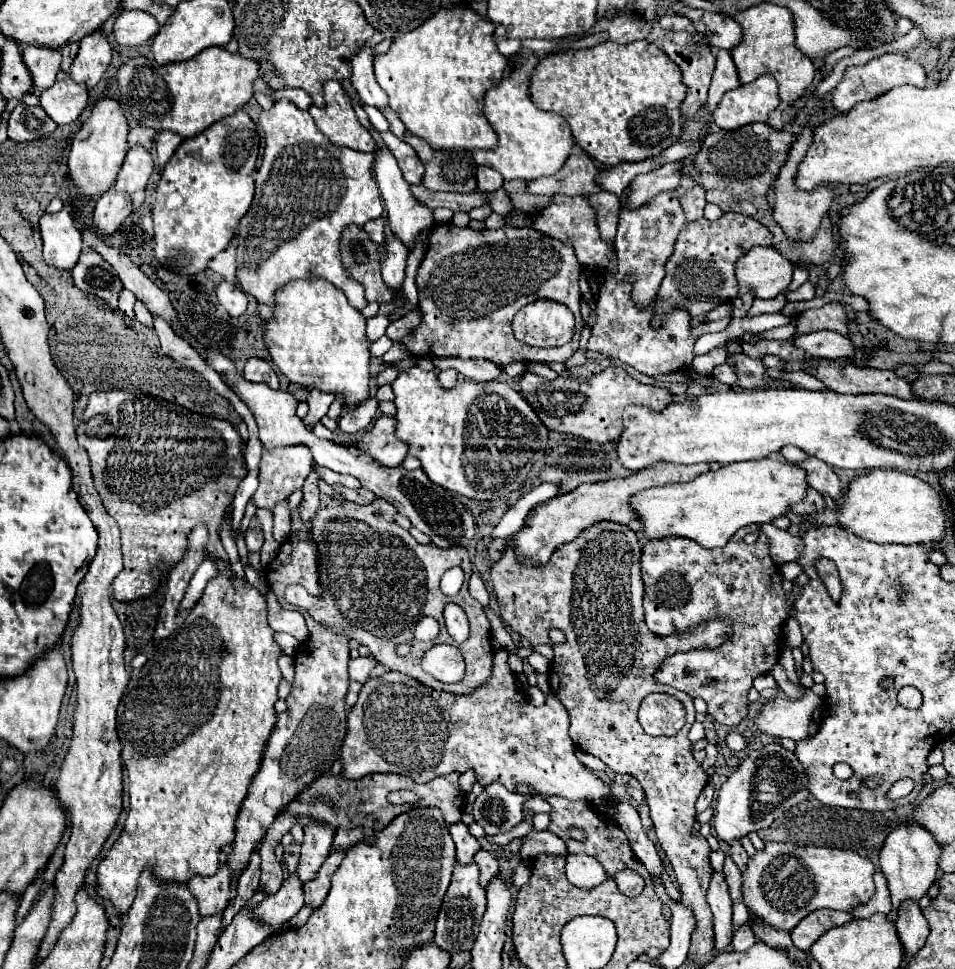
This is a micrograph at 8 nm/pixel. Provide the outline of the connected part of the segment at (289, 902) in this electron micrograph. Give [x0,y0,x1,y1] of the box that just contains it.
[256,872,304,932]

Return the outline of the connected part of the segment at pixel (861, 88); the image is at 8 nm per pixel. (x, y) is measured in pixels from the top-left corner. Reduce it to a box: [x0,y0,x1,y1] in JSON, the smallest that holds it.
[830,54,926,114]

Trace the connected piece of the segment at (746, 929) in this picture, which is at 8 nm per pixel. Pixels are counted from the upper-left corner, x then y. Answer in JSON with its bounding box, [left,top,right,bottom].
[732,924,756,952]

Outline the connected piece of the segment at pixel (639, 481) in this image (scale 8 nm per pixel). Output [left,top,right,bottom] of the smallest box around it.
[486,462,708,566]

